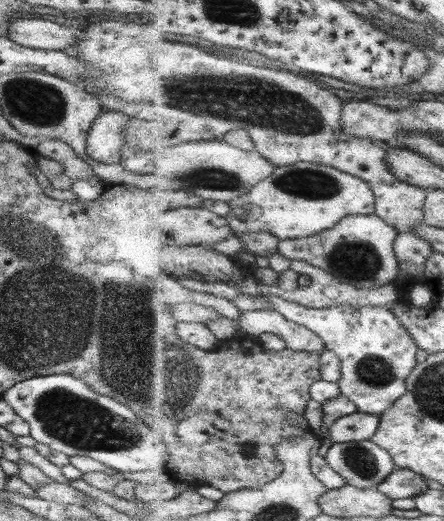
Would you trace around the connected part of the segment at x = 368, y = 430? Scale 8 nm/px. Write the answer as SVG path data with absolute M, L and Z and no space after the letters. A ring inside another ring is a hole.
M356 412L345 415L329 427L329 436L333 443L345 441L371 440L377 433L381 415Z

